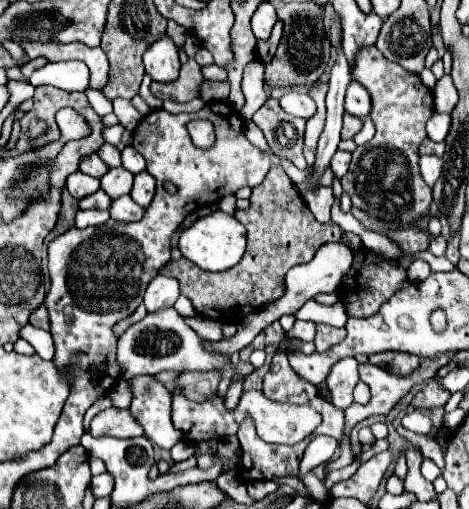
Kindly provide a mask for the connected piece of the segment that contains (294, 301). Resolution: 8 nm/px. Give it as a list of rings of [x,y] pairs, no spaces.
[[[328,243],[322,246],[316,256],[308,262],[308,264],[300,264],[290,268],[290,272],[286,274],[286,292],[282,298],[278,298],[276,302],[268,304],[268,308],[258,310],[254,314],[248,314],[240,324],[238,324],[238,332],[232,338],[224,338],[220,342],[204,342],[206,348],[222,352],[222,354],[232,354],[242,350],[244,346],[248,346],[266,326],[270,326],[272,322],[280,320],[284,314],[294,314],[296,310],[300,310],[310,298],[314,298],[316,294],[322,292],[336,292],[340,286],[342,276],[350,270],[352,266],[352,250],[348,246],[343,246],[343,243]]]

